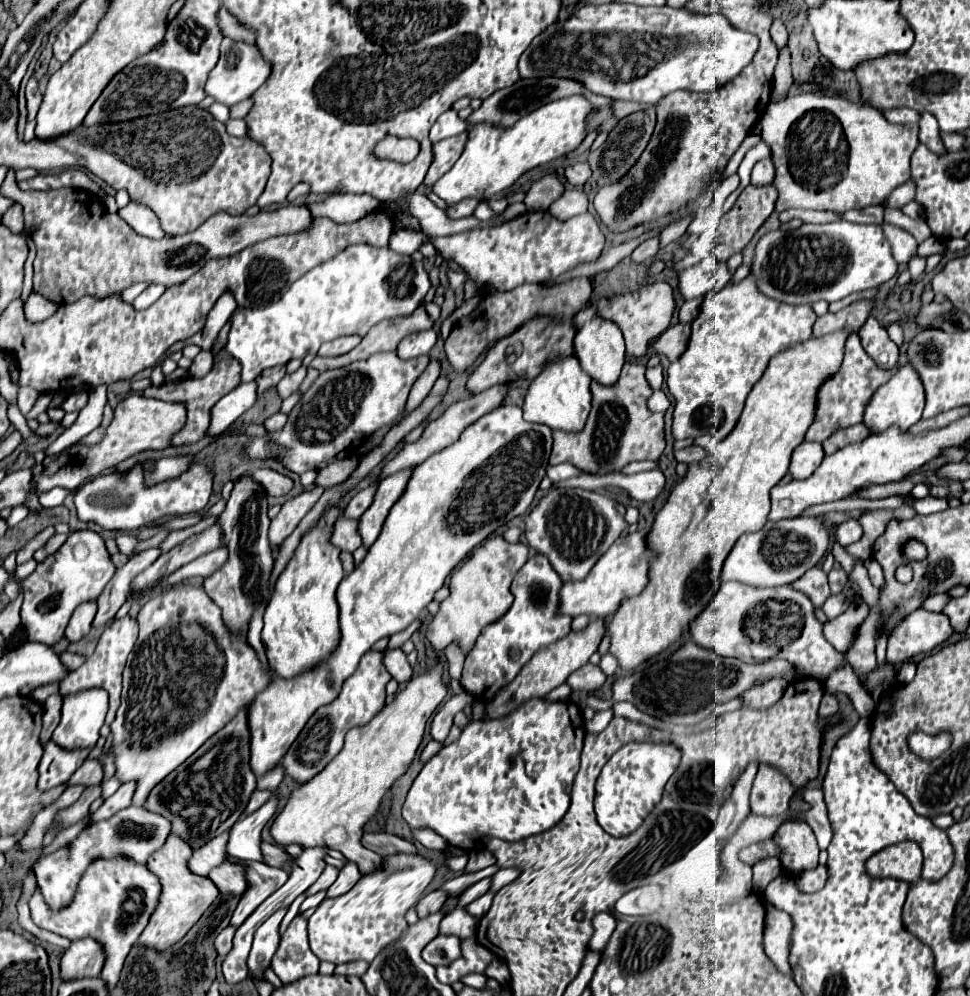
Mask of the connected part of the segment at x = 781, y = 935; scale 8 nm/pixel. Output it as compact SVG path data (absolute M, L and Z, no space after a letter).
M769 909L765 917L765 939L763 939L763 949L765 955L773 961L773 965L781 971L787 973L789 977L793 975L787 957L789 957L789 931L793 929L793 921L789 915L785 915L779 909Z

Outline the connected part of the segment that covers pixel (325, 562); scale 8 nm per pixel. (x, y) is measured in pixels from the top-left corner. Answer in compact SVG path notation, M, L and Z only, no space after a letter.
M329 505L317 523L303 533L291 561L275 583L273 597L265 609L261 641L269 659L269 667L279 677L295 677L325 661L339 645L339 605L335 601L337 585L343 579L339 561L341 549L333 547L331 533L335 521L343 515L337 505Z

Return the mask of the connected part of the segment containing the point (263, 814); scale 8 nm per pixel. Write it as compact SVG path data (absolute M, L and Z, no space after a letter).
M273 791L271 799L259 807L255 813L239 819L233 827L231 827L231 837L227 843L227 853L235 859L245 859L245 861L263 861L261 857L261 831L267 825L267 821L275 815L277 811L277 791Z

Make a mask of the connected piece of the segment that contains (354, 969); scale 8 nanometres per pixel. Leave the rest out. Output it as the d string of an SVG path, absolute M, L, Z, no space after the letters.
M353 961L353 963L343 963L343 965L337 965L335 967L335 975L357 975L357 977L363 977L363 973L367 971L367 965L365 961Z

